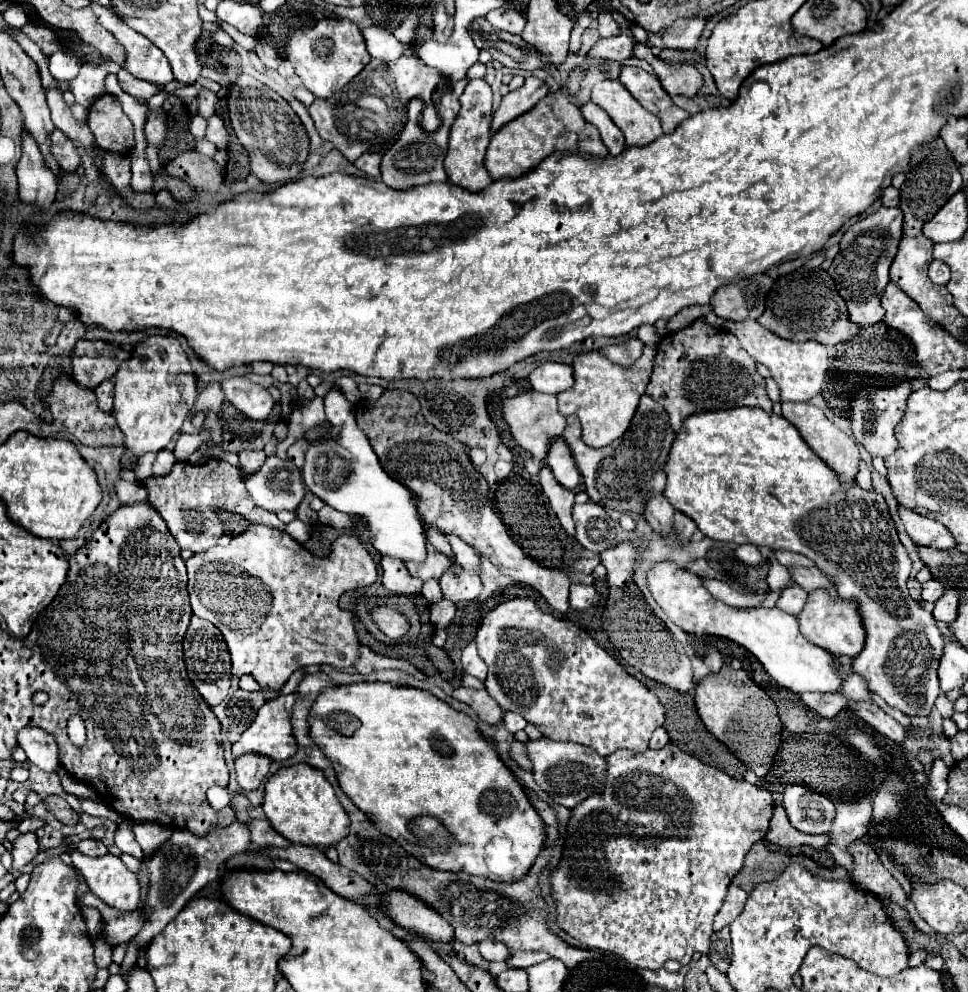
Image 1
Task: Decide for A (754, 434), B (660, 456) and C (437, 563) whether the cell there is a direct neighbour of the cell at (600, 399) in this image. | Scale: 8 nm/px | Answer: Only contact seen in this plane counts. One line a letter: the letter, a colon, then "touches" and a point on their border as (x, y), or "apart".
A: apart
B: touches (614, 439)
C: apart

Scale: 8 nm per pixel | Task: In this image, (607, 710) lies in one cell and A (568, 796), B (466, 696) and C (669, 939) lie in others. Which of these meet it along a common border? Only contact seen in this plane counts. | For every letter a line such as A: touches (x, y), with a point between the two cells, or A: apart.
A: touches (577, 743)
B: touches (493, 698)
C: touches (626, 750)

